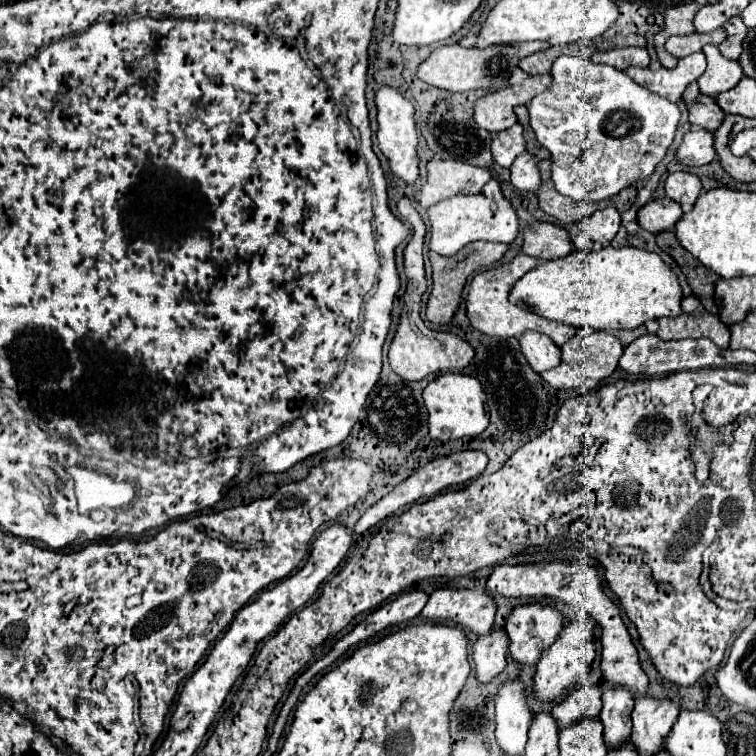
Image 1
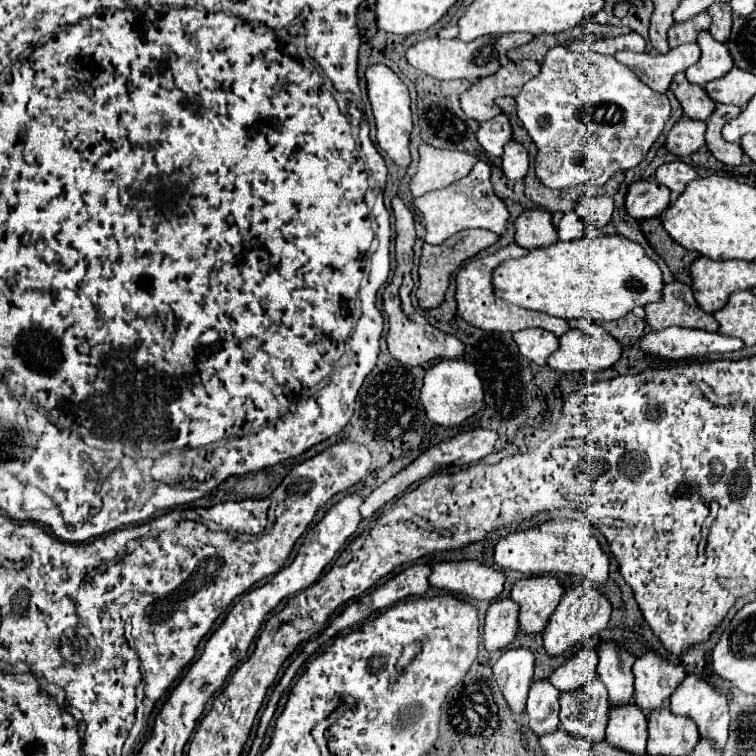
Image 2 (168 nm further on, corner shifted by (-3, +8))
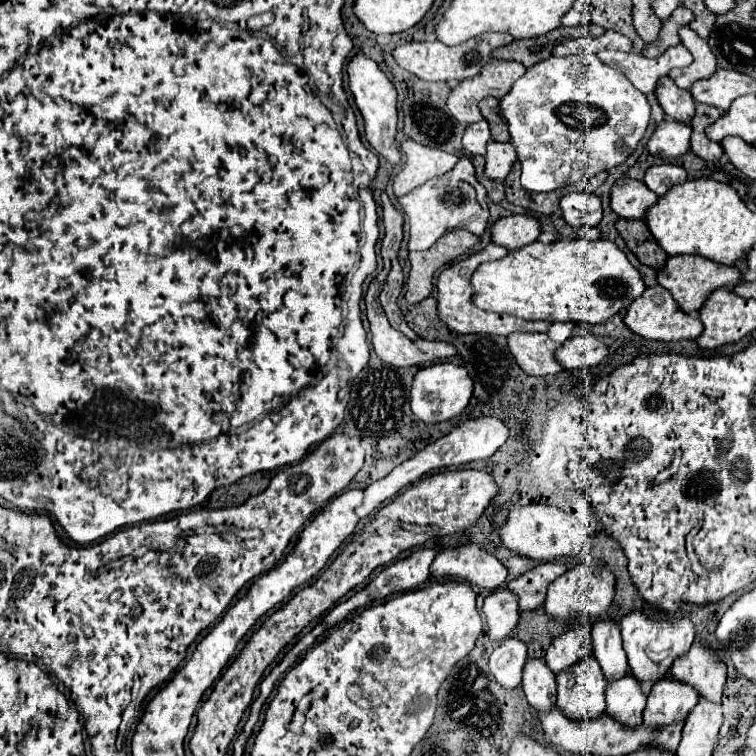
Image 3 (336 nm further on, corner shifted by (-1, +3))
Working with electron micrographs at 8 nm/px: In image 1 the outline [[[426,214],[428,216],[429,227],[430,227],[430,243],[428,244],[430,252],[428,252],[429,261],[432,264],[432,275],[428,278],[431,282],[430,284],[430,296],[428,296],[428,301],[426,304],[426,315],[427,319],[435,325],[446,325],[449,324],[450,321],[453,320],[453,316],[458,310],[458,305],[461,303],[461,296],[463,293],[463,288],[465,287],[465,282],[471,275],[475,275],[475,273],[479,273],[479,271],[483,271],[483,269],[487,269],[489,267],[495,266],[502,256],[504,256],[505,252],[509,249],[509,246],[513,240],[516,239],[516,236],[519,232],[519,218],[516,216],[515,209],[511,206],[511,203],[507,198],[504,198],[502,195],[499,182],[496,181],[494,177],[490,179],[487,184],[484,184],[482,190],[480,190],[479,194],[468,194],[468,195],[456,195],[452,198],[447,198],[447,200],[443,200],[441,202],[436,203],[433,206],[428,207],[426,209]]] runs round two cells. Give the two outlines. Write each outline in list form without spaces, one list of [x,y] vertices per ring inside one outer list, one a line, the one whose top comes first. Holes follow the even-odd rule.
[[[494,177],[484,184],[479,194],[456,195],[426,209],[430,227],[430,251],[453,256],[470,242],[487,241],[510,245],[519,232],[519,218],[507,198],[502,195]]]
[[[487,241],[470,242],[469,245],[463,246],[459,253],[453,256],[442,256],[437,252],[428,252],[429,261],[432,264],[432,275],[428,278],[430,284],[430,296],[426,304],[427,319],[435,325],[446,325],[453,320],[453,316],[458,310],[458,305],[461,303],[461,296],[465,282],[471,275],[483,271],[489,267],[495,266],[505,252],[509,249],[507,244],[493,243]]]

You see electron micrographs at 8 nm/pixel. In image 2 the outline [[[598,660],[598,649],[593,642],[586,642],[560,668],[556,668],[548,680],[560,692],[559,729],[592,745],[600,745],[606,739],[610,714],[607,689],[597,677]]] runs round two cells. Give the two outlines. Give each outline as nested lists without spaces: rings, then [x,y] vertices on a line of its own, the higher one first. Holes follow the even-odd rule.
[[[586,642],[560,668],[553,671],[548,681],[560,693],[574,693],[598,679],[598,660],[598,649],[593,642]]]
[[[600,679],[574,693],[560,693],[559,729],[574,738],[600,745],[606,739],[610,704]]]

